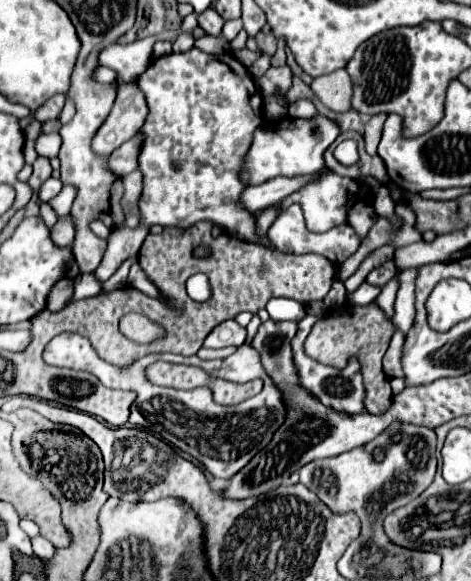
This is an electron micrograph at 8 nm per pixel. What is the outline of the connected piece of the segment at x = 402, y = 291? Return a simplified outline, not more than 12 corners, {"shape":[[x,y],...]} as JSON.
{"shape":[[401,269],[393,325],[407,333],[415,319],[415,269]]}

